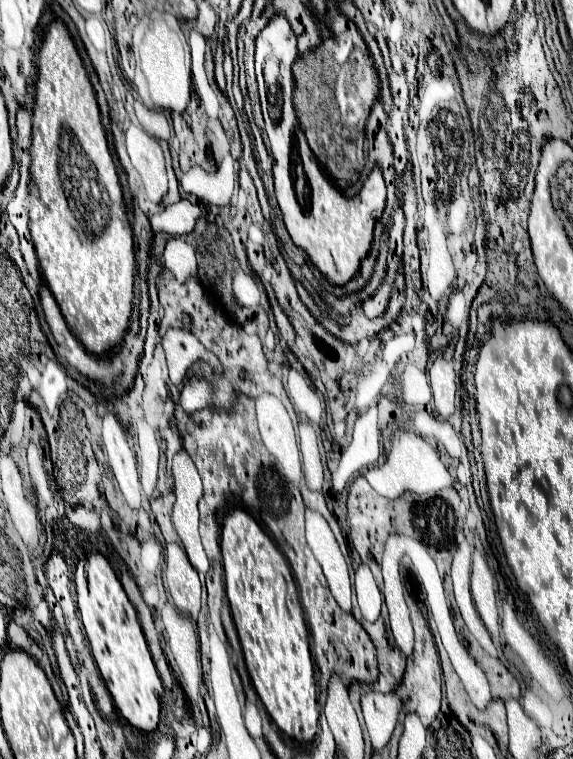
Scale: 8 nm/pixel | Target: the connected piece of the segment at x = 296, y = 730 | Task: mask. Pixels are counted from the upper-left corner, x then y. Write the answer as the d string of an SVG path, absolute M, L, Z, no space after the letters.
M234 509L224 517L220 549L226 595L254 689L278 729L298 743L308 743L318 733L320 705L316 701L308 627L290 567L244 509Z

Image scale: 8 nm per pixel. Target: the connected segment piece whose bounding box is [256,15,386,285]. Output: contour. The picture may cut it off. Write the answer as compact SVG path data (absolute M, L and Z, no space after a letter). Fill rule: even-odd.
M284 15L272 17L272 21L260 31L256 37L256 77L260 87L260 99L262 99L262 111L266 121L266 135L270 139L270 153L274 159L272 173L274 173L274 191L278 205L282 209L282 217L286 223L286 229L294 241L294 245L302 247L310 261L318 267L318 271L328 279L332 285L346 285L360 269L360 261L366 257L372 245L372 231L376 221L380 219L386 203L386 183L382 177L382 171L378 167L372 169L368 179L362 185L362 191L346 199L336 187L328 183L328 179L322 175L308 143L304 141L300 149L300 141L296 137L298 119L292 107L292 89L294 89L294 77L292 77L292 63L298 57L296 49L296 35L290 29L290 23ZM264 59L278 59L280 75L278 85L282 89L282 119L280 123L274 123L268 117L268 101L266 101L266 83L262 79L262 63Z

